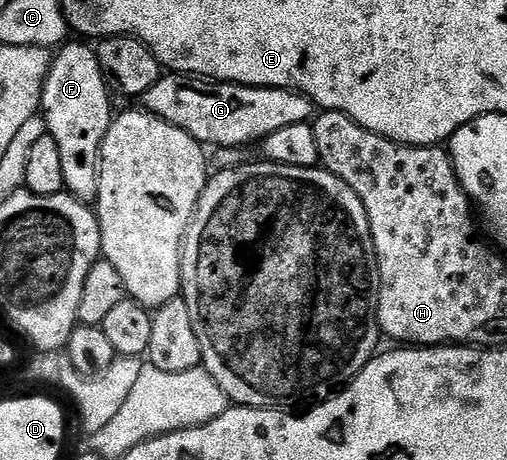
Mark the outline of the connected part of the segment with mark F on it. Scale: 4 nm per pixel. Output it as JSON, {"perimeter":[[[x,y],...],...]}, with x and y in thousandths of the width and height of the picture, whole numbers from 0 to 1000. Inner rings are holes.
{"perimeter":[[[140,87],[103,124],[101,152],[93,159],[85,193],[81,250],[93,265],[93,289],[105,296],[105,304],[112,304],[112,322],[120,322],[120,374],[128,383],[130,411],[158,439],[174,443],[185,441],[195,426],[195,326],[203,320],[223,254],[211,196],[215,198],[215,180],[199,157],[195,120],[181,102],[178,109],[176,102]]]}

